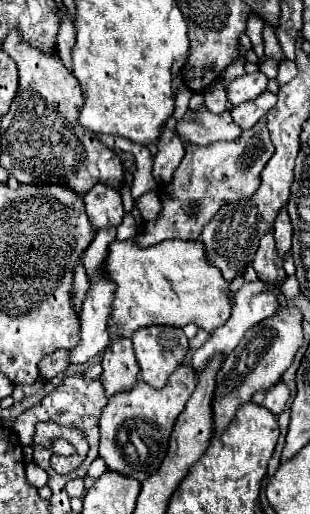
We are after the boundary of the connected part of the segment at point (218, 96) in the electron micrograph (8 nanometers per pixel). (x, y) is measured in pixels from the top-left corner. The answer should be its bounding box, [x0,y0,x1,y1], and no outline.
[204,83,227,113]

